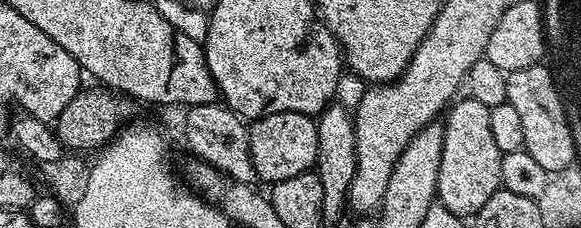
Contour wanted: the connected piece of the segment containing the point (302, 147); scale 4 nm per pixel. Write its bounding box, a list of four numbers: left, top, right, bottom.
[248,111,318,185]

